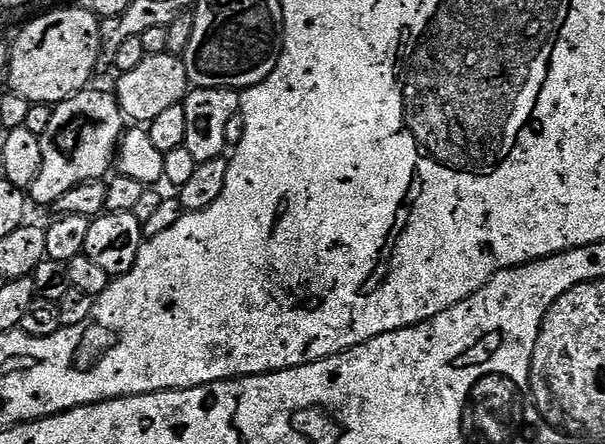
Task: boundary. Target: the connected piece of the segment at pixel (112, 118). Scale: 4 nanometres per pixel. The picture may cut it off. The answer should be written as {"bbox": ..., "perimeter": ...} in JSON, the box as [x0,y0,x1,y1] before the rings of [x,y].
{"bbox":[28,88,124,208],"perimeter":[[[87,88],[71,98],[65,98],[63,102],[57,103],[52,109],[52,120],[48,120],[48,128],[44,128],[41,134],[42,151],[44,160],[40,164],[40,176],[30,186],[28,198],[31,203],[39,202],[46,208],[53,207],[54,201],[64,192],[76,188],[85,182],[97,182],[105,179],[111,173],[116,162],[118,144],[124,133],[124,115],[118,106],[118,99],[113,93],[106,90],[94,90]]]}

